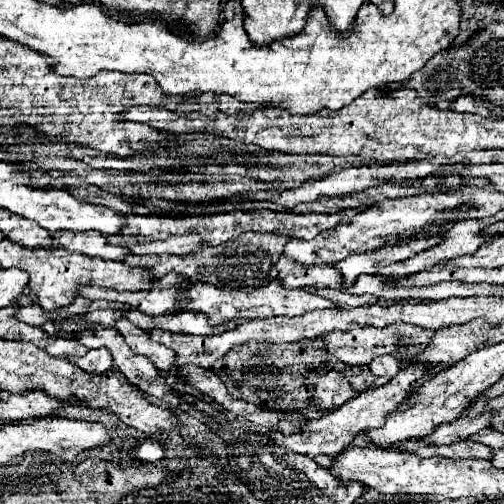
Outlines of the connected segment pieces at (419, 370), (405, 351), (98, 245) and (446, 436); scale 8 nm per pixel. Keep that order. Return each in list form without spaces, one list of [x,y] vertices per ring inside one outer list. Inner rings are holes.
[[[411,363],[411,365],[403,367],[385,385],[381,385],[377,389],[371,389],[371,391],[365,391],[365,393],[349,399],[349,403],[345,403],[345,405],[341,405],[341,407],[325,413],[323,417],[305,423],[303,431],[293,433],[293,435],[283,435],[279,431],[270,431],[269,437],[275,445],[287,447],[287,449],[291,449],[295,453],[309,455],[311,459],[315,455],[337,455],[339,451],[343,451],[343,447],[347,447],[357,437],[357,433],[361,433],[365,429],[373,429],[373,427],[383,427],[385,415],[391,413],[391,411],[395,411],[407,399],[407,395],[413,391],[413,383],[419,377],[423,377],[423,371],[425,371],[423,363]]]
[[[389,325],[383,329],[375,327],[351,327],[349,331],[331,331],[329,335],[319,335],[319,341],[325,343],[327,353],[337,357],[339,361],[347,365],[367,365],[371,359],[379,355],[399,355],[399,357],[411,357],[415,351],[421,351],[421,347],[431,339],[431,329],[421,329],[415,325]]]
[[[53,231],[53,247],[65,247],[83,255],[93,255],[101,259],[123,259],[129,255],[127,247],[111,245],[105,235],[97,231]]]
[[[461,415],[457,421],[441,425],[437,431],[421,437],[421,439],[411,439],[411,441],[425,441],[425,443],[439,443],[447,445],[459,439],[465,439],[469,435],[475,435],[477,431],[489,427],[489,415],[479,415],[479,417],[465,417]]]

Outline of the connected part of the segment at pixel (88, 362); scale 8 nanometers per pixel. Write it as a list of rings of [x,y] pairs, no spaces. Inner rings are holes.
[[[101,347],[101,349],[89,349],[82,357],[73,357],[73,363],[79,366],[87,373],[95,373],[95,375],[101,375],[105,373],[107,369],[113,367],[113,359],[111,359],[111,353]]]

